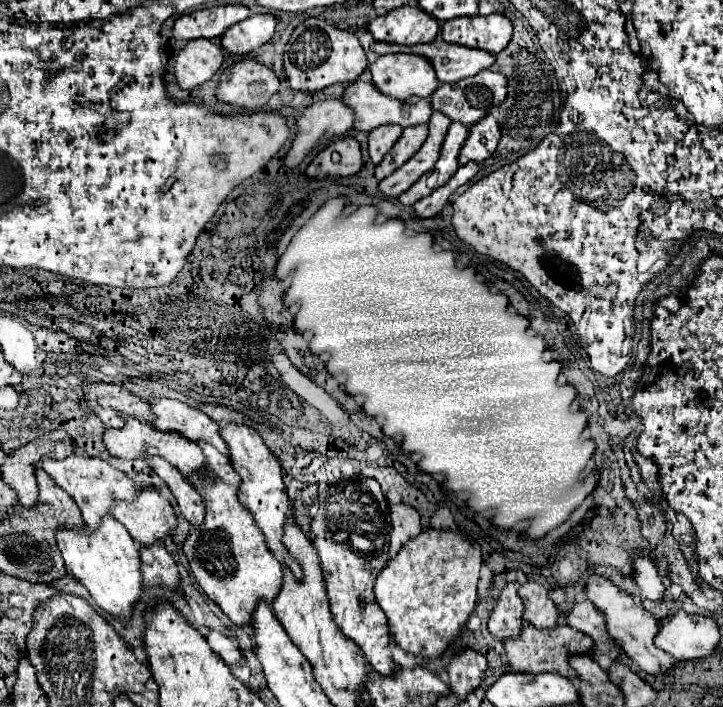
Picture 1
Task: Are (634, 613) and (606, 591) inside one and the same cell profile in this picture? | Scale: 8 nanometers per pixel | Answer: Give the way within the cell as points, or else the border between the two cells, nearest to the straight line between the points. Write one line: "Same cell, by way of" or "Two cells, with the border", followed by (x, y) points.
Same cell, by way of (630, 615)

